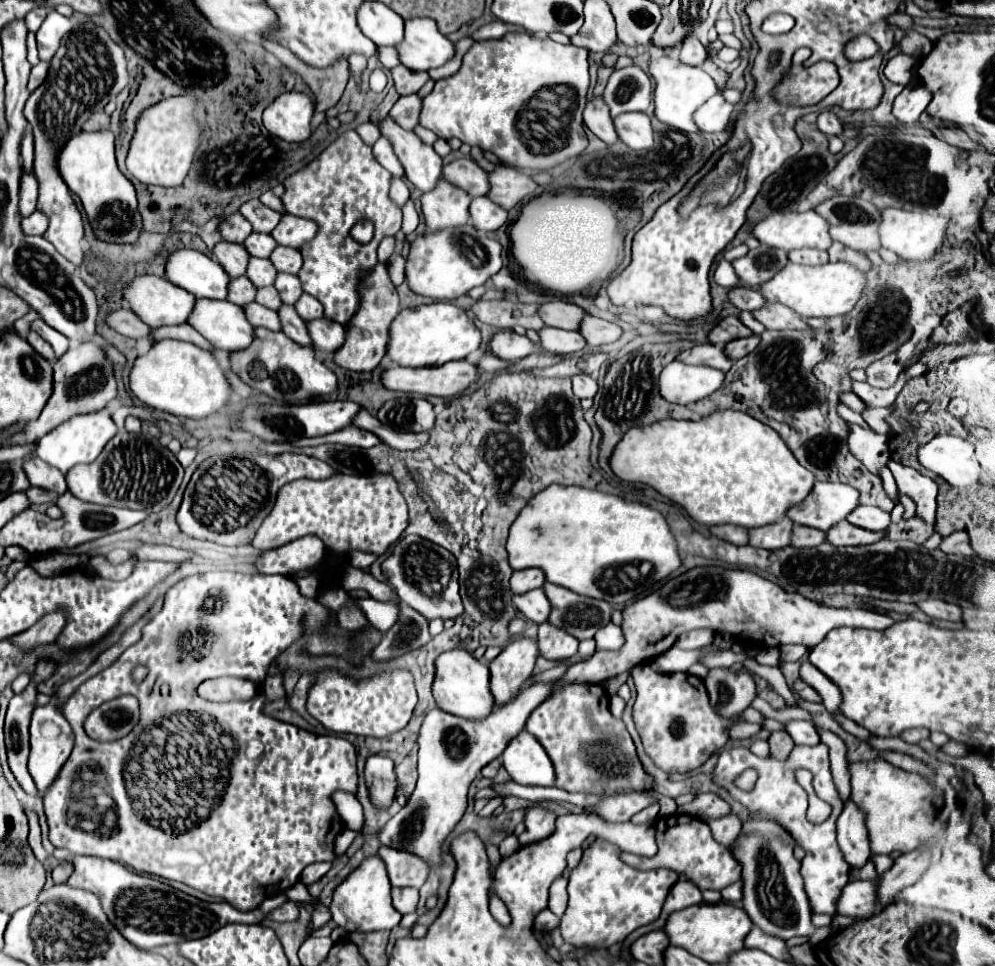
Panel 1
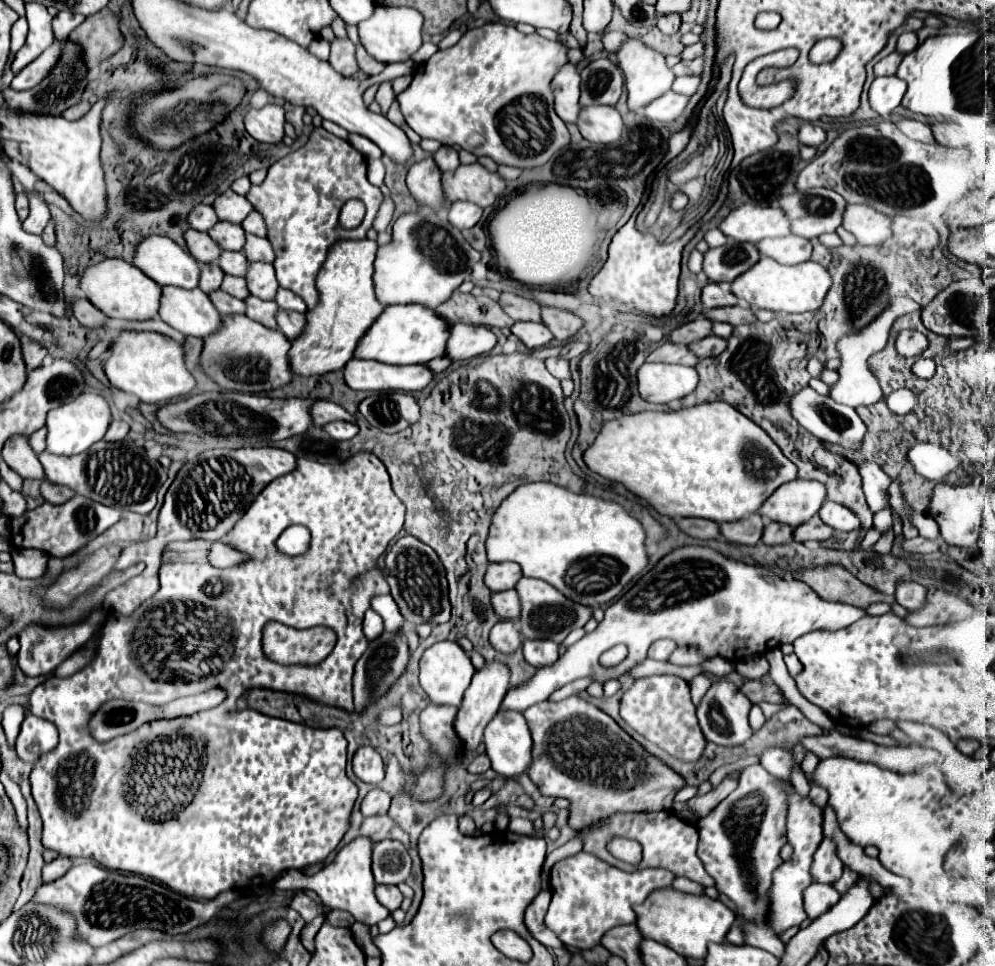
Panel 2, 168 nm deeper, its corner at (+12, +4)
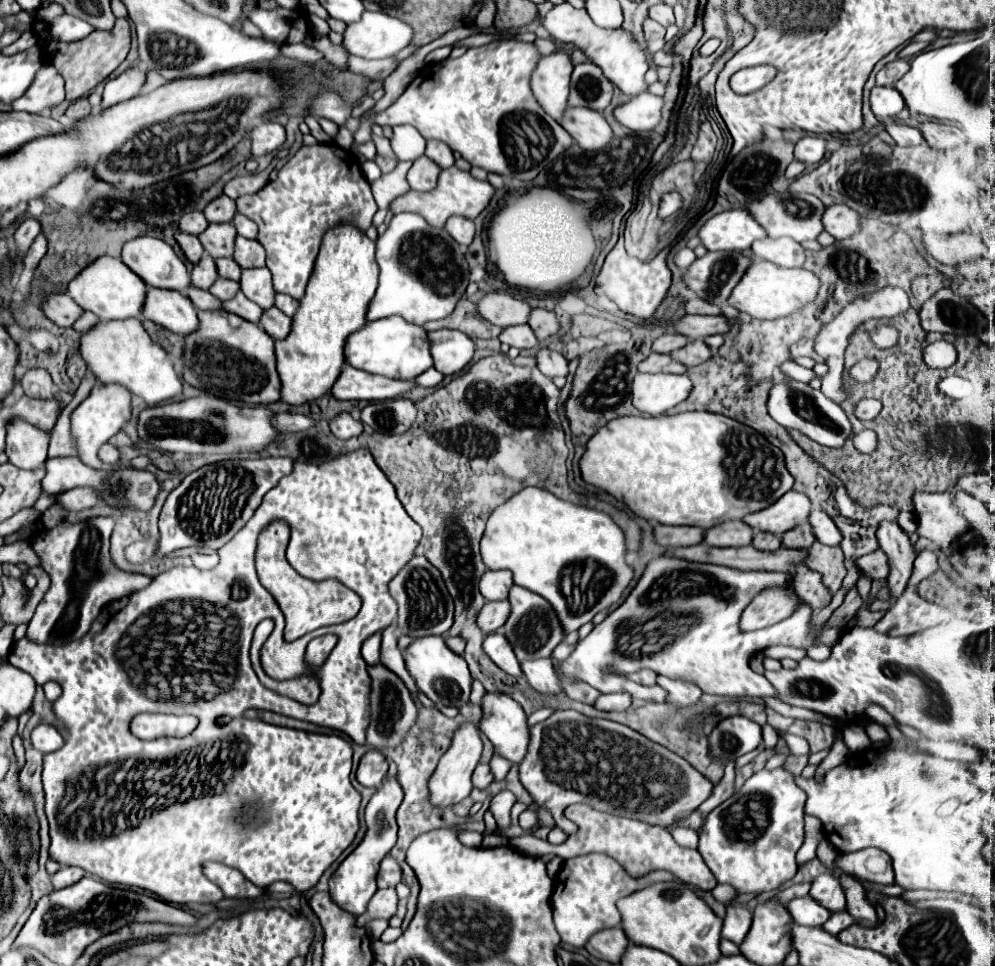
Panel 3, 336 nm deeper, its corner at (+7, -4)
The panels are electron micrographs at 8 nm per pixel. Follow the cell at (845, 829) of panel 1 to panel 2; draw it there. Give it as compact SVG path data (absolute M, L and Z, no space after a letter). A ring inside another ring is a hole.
M829 836L823 838L821 846L817 848L817 852L813 856L811 874L813 874L815 882L821 882L821 884L833 884L835 880L841 878L843 862L837 856L837 844L833 838L829 838Z

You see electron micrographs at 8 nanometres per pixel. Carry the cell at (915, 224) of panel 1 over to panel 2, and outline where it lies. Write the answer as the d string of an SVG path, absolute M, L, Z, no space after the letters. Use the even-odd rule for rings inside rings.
M849 204L843 214L843 228L847 228L863 246L877 246L891 236L891 216L877 212L871 206Z

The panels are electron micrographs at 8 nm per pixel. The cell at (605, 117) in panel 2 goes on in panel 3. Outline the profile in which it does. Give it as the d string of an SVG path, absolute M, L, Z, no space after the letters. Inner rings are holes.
M568 106L560 124L584 150L602 150L612 140L612 128L596 110Z

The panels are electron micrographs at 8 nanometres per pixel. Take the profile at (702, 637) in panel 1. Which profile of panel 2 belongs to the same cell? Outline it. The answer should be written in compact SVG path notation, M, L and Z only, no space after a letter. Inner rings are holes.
M657 640L655 644L651 644L649 648L649 658L655 660L667 660L669 654L677 648L677 644L673 640Z

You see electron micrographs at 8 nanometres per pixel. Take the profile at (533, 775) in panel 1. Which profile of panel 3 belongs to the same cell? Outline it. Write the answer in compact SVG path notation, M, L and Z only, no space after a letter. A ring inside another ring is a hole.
M486 692L480 708L480 728L492 740L494 750L514 764L520 764L530 740L526 714L520 704L510 696L500 696L500 692Z

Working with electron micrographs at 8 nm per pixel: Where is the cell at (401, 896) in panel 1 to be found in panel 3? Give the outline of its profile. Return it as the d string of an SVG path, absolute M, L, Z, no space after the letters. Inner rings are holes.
M394 888L378 890L368 904L368 912L364 912L364 916L357 918L355 926L362 927L368 920L376 920L376 918L390 920L396 914L396 904L398 904L398 896Z

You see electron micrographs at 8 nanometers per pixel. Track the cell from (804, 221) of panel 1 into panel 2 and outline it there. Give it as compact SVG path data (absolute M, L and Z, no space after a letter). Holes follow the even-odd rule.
M743 204L735 208L721 224L719 230L737 240L737 242L753 242L763 238L777 238L791 234L789 220L783 216L781 208L773 206L755 206Z

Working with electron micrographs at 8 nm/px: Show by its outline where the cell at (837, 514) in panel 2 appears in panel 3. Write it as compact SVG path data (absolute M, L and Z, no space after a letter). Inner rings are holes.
M812 510L808 516L808 524L812 526L812 532L816 536L818 542L828 544L828 546L838 546L842 540L840 530L836 528L836 524L830 520L830 516L822 510Z

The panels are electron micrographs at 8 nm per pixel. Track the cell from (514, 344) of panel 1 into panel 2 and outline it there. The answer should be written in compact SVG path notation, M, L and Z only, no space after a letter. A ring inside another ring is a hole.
M453 324L447 342L447 356L451 360L469 360L489 354L497 346L497 336L483 326Z

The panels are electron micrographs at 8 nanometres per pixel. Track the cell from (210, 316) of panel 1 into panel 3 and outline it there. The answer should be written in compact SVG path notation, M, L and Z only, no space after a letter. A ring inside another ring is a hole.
M148 286L148 298L144 300L144 318L182 336L198 328L194 304L190 302L188 296L176 290Z

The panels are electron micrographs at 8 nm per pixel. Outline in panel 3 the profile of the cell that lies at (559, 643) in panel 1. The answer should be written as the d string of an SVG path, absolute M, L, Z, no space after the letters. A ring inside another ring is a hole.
M538 658L538 660L528 660L528 662L522 662L522 672L528 680L528 684L540 692L540 694L546 694L546 696L556 696L562 692L562 686L560 686L560 680L556 678L556 672L554 672L554 664L550 658Z

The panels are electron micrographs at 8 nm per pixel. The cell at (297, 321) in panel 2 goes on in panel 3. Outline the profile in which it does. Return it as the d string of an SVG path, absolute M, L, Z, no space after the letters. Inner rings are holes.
M268 308L268 310L264 310L260 324L262 324L264 332L268 332L274 340L282 340L288 336L292 320L288 316L284 316L284 312L280 312L278 308Z

